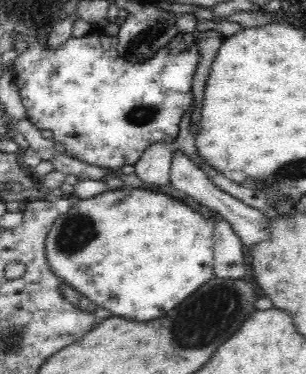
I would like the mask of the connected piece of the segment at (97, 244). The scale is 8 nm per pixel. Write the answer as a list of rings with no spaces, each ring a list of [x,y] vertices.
[[[123,186],[86,200],[72,200],[50,228],[45,244],[46,262],[60,282],[72,286],[96,306],[110,310],[114,316],[146,322],[178,306],[214,276],[213,230],[210,219],[205,219],[179,197],[149,188]]]

